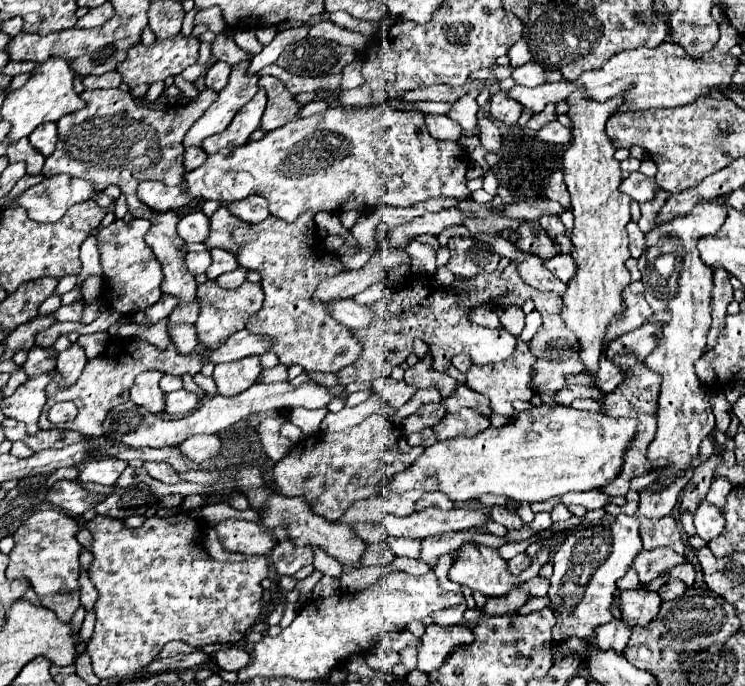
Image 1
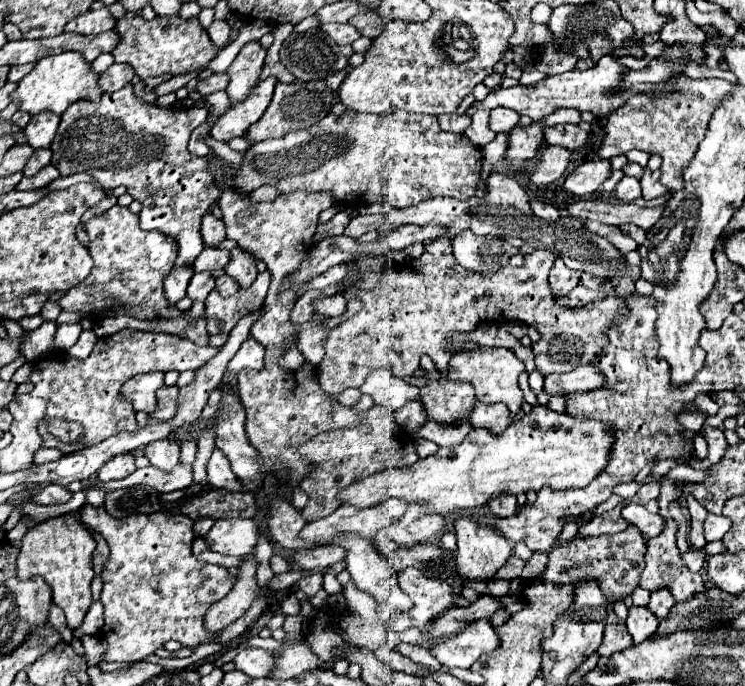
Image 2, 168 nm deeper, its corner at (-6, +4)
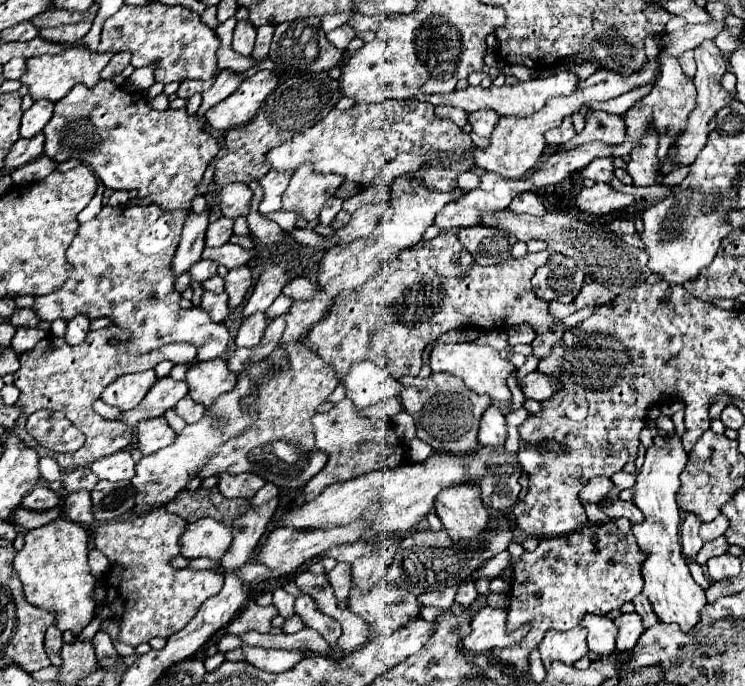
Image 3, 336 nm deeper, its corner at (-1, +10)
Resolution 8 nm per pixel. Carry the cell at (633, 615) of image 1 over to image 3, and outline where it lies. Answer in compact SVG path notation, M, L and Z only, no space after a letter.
M623 613L615 619L617 627L619 627L619 635L617 635L617 651L629 651L633 649L633 645L637 643L637 639L641 637L641 633L645 631L645 625L641 621L641 617L637 617L637 613Z

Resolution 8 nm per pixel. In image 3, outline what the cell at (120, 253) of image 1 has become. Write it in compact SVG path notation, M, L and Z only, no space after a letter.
M105 205L95 219L79 225L67 249L75 269L65 285L55 293L37 297L33 309L43 321L71 321L75 315L85 315L89 321L109 317L115 325L131 331L129 353L149 353L167 343L189 341L197 345L199 361L221 357L229 341L227 327L213 323L201 307L179 307L181 295L175 289L171 259L181 239L185 215L185 211L163 213L157 205Z

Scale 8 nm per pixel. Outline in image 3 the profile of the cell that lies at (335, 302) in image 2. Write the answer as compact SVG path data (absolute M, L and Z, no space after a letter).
M297 277L283 287L283 293L289 295L291 299L295 299L295 301L297 299L299 301L309 301L317 295L317 285L313 281L309 281L307 277Z

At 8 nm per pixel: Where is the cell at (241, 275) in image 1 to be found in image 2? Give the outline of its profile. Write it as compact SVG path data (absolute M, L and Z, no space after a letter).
M222 275L222 277L216 277L216 289L222 297L230 297L238 291L238 283L234 283L234 279L230 279L228 275Z

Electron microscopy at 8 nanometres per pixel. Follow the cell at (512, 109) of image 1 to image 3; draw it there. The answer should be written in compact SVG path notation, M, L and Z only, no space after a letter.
M491 109L475 111L469 115L469 123L473 125L473 133L477 133L481 137L491 137L493 129L497 127L497 121L499 121L499 113L493 113Z

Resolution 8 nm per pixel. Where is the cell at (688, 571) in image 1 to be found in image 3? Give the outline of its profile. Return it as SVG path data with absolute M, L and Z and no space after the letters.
M669 437L663 449L651 445L645 455L641 473L637 475L633 487L633 503L645 513L645 521L633 525L633 534L637 539L645 561L641 563L641 573L645 579L643 593L651 599L653 611L659 621L679 623L683 631L689 631L699 621L699 611L705 607L705 591L695 583L691 571L681 555L679 537L679 509L675 503L675 493L679 489L679 473L687 463L687 451L681 445L681 437Z

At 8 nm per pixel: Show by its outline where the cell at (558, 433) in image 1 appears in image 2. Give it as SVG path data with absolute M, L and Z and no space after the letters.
M536 405L530 413L522 419L514 421L502 435L490 435L490 431L470 431L466 439L458 447L442 447L436 455L428 459L420 459L406 469L386 469L366 479L352 483L350 487L338 493L342 505L354 505L358 509L374 507L390 497L404 499L406 503L422 503L426 505L428 513L446 515L458 509L476 509L486 505L494 495L502 491L512 491L512 495L526 493L526 491L540 491L542 485L552 489L572 489L572 487L586 487L600 471L606 467L606 459L610 455L610 447L614 443L614 433L598 421L588 419L574 419L566 413L546 411L544 405Z

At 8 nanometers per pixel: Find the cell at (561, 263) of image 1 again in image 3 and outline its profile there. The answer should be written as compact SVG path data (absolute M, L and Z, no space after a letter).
M553 253L549 261L537 269L531 283L537 297L545 301L559 299L563 303L569 303L579 293L583 279L585 279L585 273L577 269L573 259L561 253Z

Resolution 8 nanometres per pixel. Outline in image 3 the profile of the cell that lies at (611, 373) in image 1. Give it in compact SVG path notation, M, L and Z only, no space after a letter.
M533 371L527 377L519 379L519 387L521 387L521 391L525 393L527 399L545 401L561 387L561 381L555 381L555 377L551 379L547 373Z

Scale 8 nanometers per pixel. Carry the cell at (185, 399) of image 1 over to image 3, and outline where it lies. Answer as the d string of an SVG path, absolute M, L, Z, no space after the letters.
M171 377L157 379L157 383L149 389L149 393L141 401L141 405L137 405L131 411L121 413L119 419L125 421L127 425L135 427L139 421L161 417L167 409L175 407L177 401L183 399L185 395L187 395L187 383L185 381L175 381Z

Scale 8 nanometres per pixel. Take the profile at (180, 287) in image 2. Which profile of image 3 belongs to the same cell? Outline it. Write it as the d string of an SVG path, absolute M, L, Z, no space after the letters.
M209 209L203 215L189 213L185 227L183 227L183 237L181 237L179 249L171 261L171 269L177 277L181 273L189 271L201 259L201 251L205 247L205 229L209 223L207 217L209 217Z

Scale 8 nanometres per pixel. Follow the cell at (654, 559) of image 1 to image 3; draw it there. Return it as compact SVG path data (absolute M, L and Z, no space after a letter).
M717 537L717 539L713 539L713 541L707 541L707 543L701 547L701 551L697 553L695 561L697 561L699 565L703 565L703 563L707 563L711 557L723 555L725 551L727 551L727 539L725 539L725 537Z

